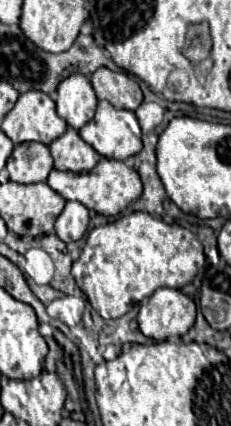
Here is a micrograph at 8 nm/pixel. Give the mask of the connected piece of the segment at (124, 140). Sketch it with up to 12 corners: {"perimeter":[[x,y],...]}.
{"perimeter":[[99,101],[79,129],[99,155],[119,161],[143,147],[135,112]]}

